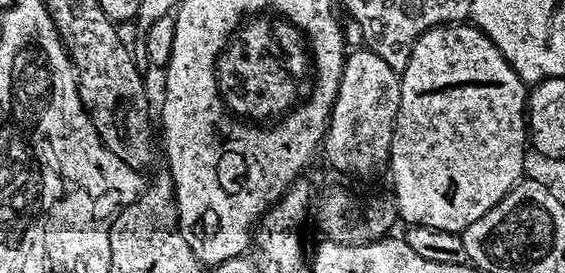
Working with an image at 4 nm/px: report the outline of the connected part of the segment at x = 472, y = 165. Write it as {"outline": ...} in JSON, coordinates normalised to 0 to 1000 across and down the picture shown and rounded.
{"outline":[[[789,88],[766,95],[731,165],[727,220],[720,220],[720,249],[708,260],[710,377],[703,440],[697,454],[696,520],[690,531],[685,623],[696,634],[694,722],[703,744],[703,777],[712,817],[724,828],[754,828],[777,835],[784,850],[814,857],[848,791],[855,791],[869,762],[876,762],[897,718],[897,703],[913,667],[922,663],[929,623],[929,535],[933,549],[933,315],[920,278],[908,260],[904,234],[876,176],[871,147],[835,88]]]}

